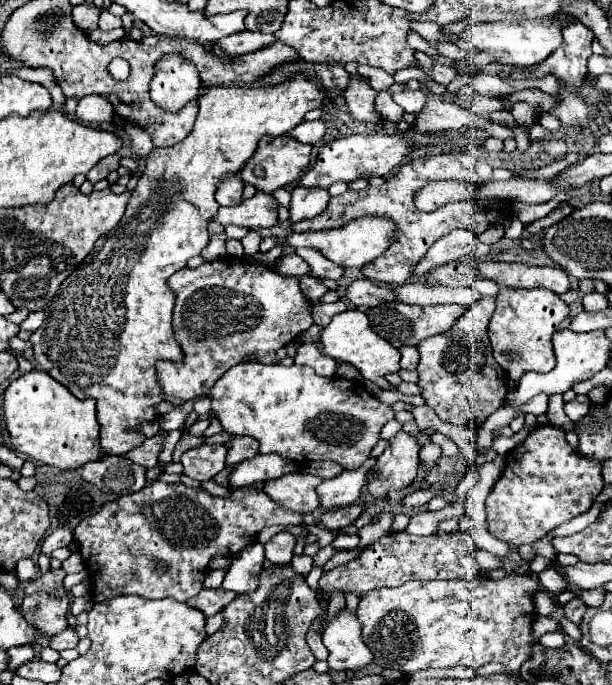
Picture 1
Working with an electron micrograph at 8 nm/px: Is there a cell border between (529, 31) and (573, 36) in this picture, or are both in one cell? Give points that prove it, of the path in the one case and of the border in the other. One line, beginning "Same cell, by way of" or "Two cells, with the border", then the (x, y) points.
Two cells, with the border (514, 68), (535, 66), (548, 58), (556, 48), (562, 45), (563, 36), (561, 29)

